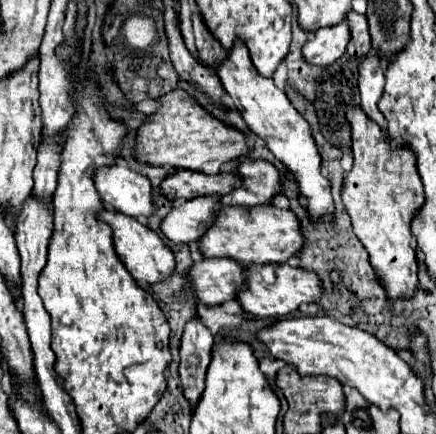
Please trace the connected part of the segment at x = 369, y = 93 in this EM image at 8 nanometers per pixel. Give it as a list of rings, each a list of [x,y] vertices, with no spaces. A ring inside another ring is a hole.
[[[370,53],[364,57],[360,63],[360,77],[358,77],[358,87],[360,87],[360,99],[362,99],[362,109],[364,113],[380,125],[384,135],[388,137],[388,121],[384,119],[382,111],[378,109],[378,101],[384,93],[384,63],[376,53]]]

